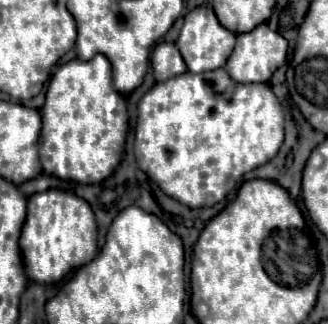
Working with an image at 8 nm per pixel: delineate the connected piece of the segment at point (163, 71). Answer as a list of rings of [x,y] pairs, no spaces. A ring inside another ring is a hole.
[[[173,43],[155,45],[155,49],[151,53],[151,65],[153,65],[153,73],[155,73],[157,81],[165,81],[173,75],[181,75],[187,71],[183,57]]]

